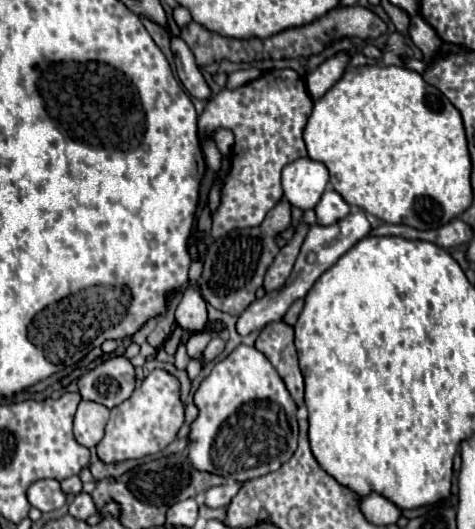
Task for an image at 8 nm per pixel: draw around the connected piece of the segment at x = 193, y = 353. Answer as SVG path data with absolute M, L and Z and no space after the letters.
M195 333L195 335L191 335L191 339L187 341L187 353L189 353L189 357L193 357L193 359L197 359L197 361L203 363L203 351L205 351L209 339L211 337L207 333Z

